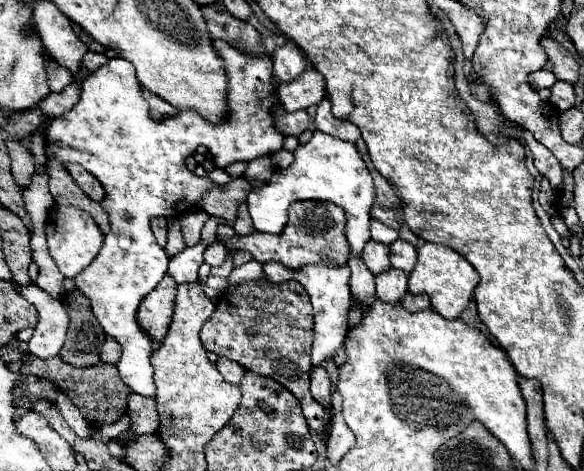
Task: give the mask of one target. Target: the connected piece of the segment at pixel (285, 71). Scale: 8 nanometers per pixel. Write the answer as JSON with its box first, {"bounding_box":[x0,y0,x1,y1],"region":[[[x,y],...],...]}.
{"bounding_box":[272,44,306,86],"region":[[[286,44],[286,46],[278,48],[272,58],[274,58],[272,60],[274,62],[272,78],[274,78],[276,86],[298,78],[298,74],[304,72],[304,68],[306,68],[304,54],[294,44]]]}

